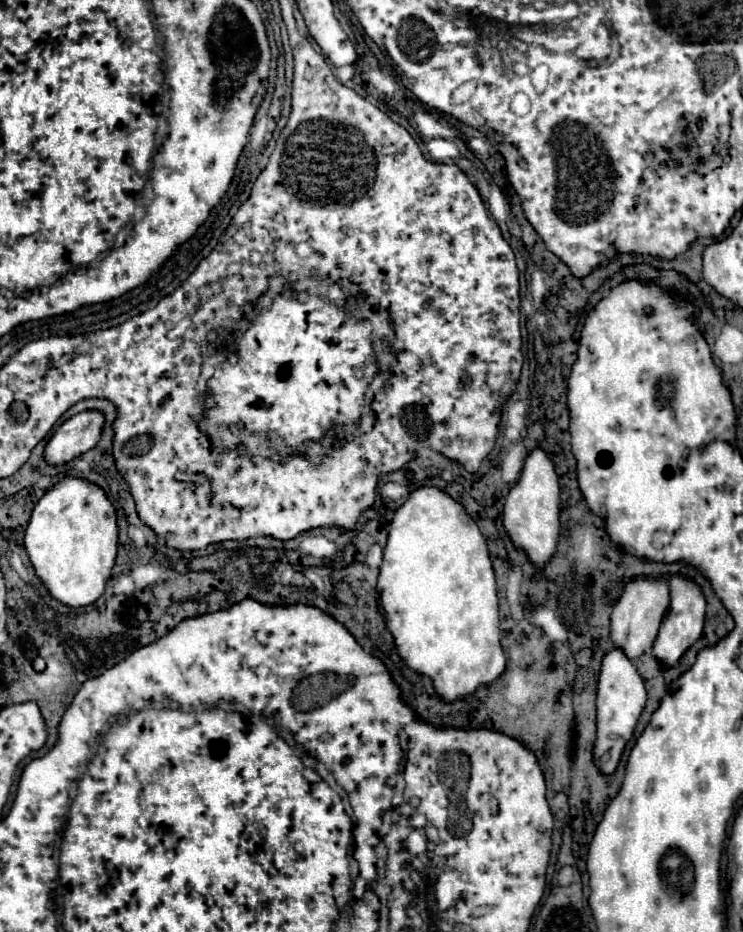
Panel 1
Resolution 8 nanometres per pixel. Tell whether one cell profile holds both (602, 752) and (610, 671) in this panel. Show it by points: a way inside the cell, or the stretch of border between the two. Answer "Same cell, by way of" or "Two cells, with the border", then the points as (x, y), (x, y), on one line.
Same cell, by way of (605, 690)

